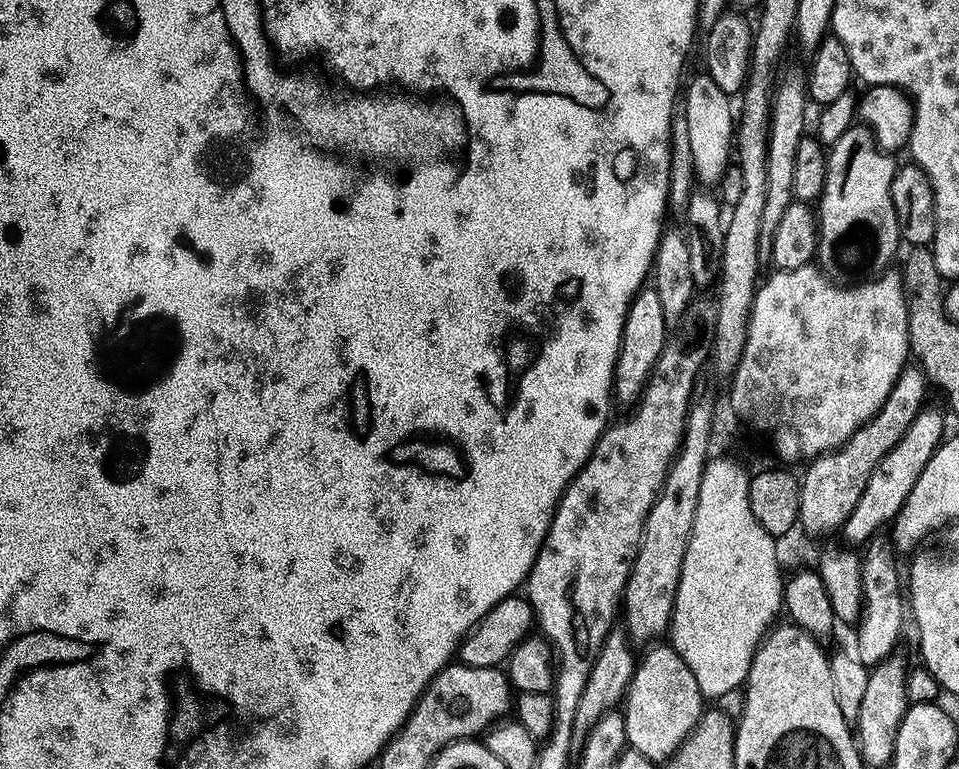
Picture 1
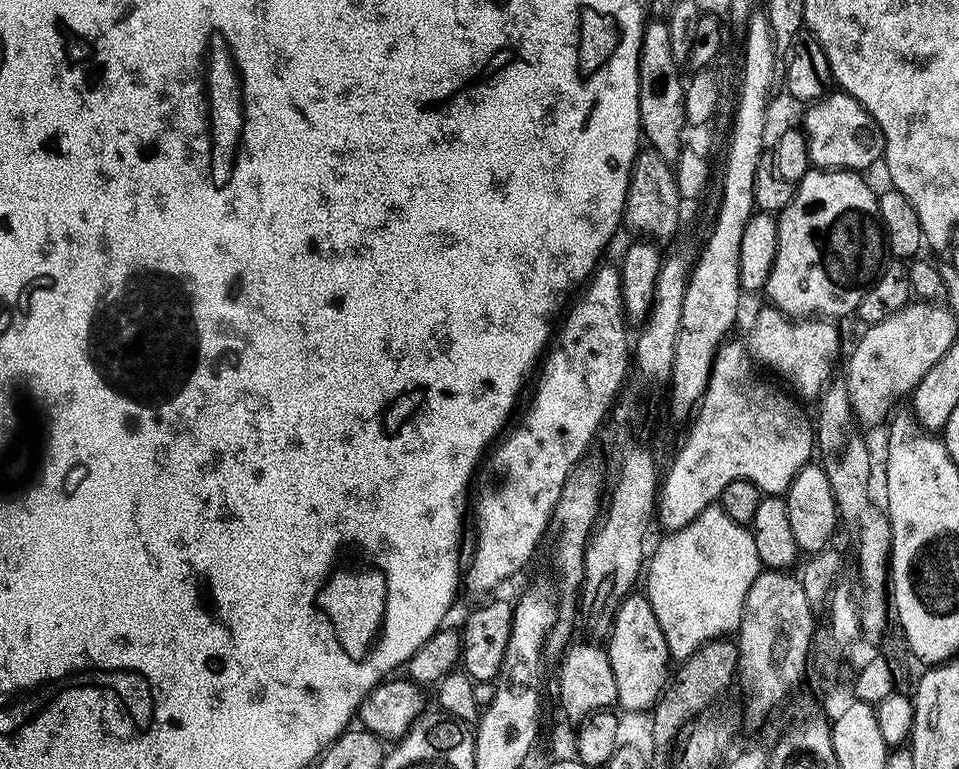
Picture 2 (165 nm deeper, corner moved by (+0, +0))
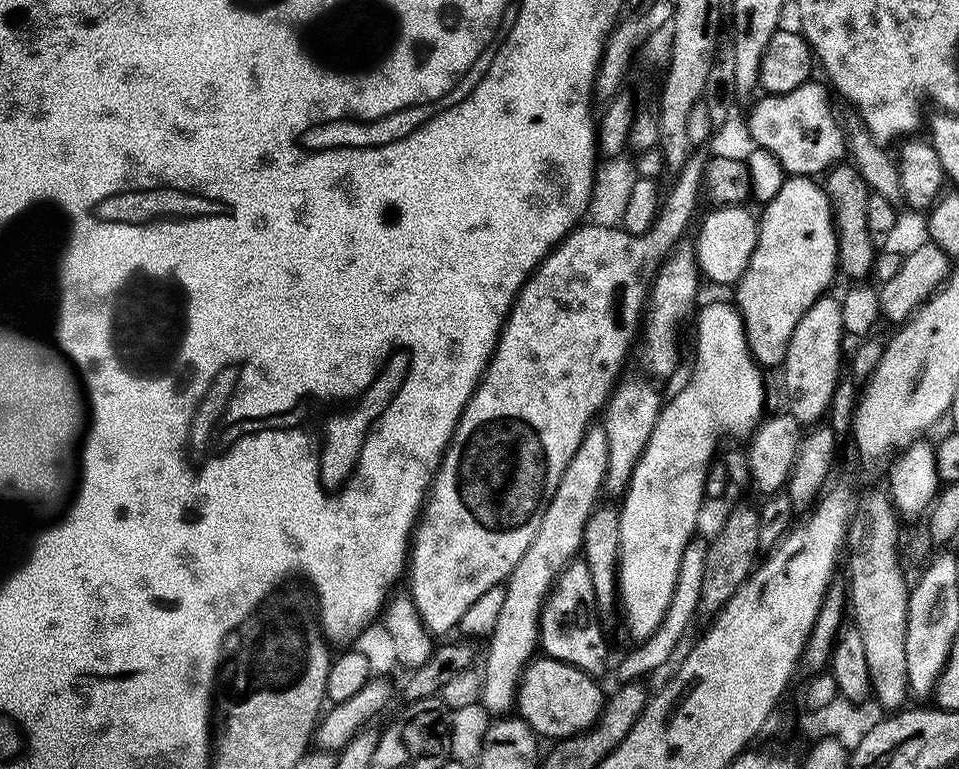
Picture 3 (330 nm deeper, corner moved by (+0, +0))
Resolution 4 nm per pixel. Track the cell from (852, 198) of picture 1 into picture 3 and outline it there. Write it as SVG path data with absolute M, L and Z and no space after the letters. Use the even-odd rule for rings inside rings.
M788 176L774 198L763 205L764 213L759 213L757 245L749 266L734 285L735 307L739 308L744 320L744 333L748 339L748 349L756 363L765 369L783 365L784 355L791 334L808 308L829 291L832 279L838 276L840 241L836 239L836 225L832 215L832 203L823 187L811 176Z

